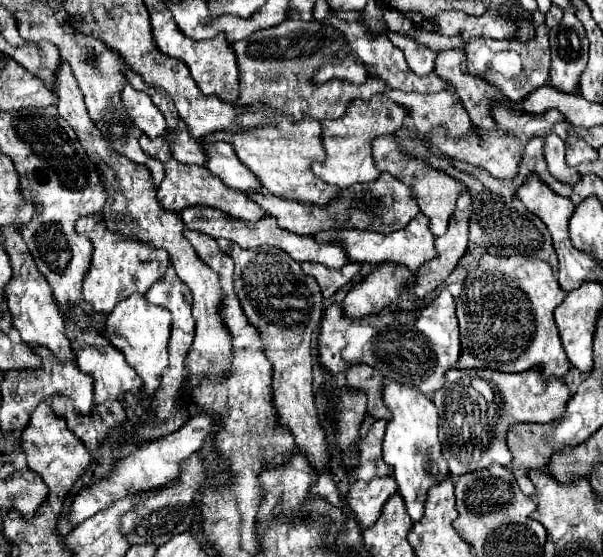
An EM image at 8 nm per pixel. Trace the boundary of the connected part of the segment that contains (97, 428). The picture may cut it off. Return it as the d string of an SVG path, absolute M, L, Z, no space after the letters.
M61 394L51 398L53 412L67 422L67 428L83 440L85 448L95 454L99 442L107 436L111 428L115 428L119 422L125 422L125 406L123 402L103 402L95 406L91 414L79 414L69 398L63 398Z

